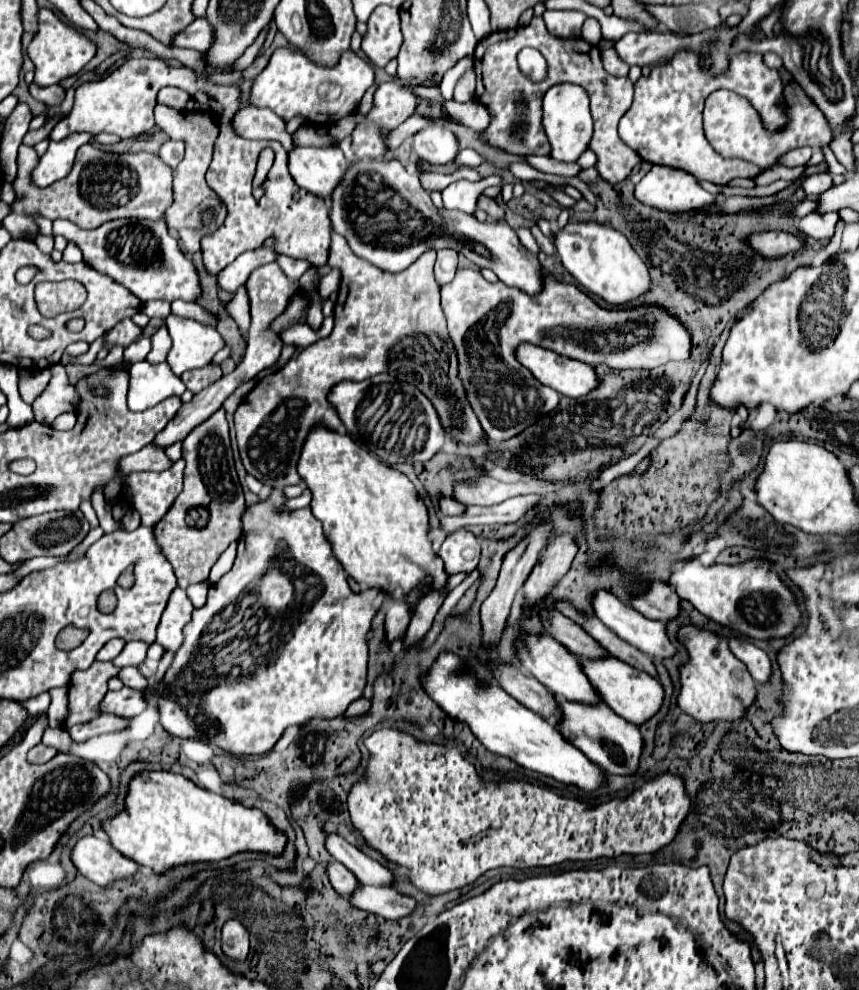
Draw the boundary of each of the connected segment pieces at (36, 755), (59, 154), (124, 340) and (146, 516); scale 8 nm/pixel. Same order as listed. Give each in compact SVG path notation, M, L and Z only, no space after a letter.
M37 744L35 748L29 750L29 762L31 762L31 764L43 764L43 762L51 760L55 754L57 754L55 748L51 748L51 746L43 746L43 744Z
M71 134L63 142L51 142L47 152L41 156L37 168L31 174L31 182L35 186L49 186L71 172L73 158L79 146L87 144L93 136L91 134Z
M129 318L119 322L115 328L107 332L107 348L113 348L113 344L121 344L127 348L131 342L135 342L141 336L141 328L135 326Z
M177 460L165 472L133 472L123 484L133 486L133 508L141 514L143 526L155 526L183 488L185 462Z

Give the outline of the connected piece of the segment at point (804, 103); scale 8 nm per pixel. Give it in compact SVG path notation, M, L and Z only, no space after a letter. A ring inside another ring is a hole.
M791 82L785 86L785 104L787 104L787 116L789 122L783 130L769 134L755 108L741 96L729 90L717 90L713 92L707 102L705 102L705 112L703 112L703 124L705 124L705 136L711 142L711 146L727 156L727 158L745 158L755 162L761 168L769 168L777 164L779 154L801 148L801 146L811 146L811 148L821 148L831 142L833 132L829 130L829 124L823 116L823 112L803 94L797 82Z

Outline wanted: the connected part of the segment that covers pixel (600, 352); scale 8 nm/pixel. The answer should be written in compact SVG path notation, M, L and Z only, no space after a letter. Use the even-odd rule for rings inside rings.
M463 268L457 270L455 278L443 286L441 290L441 306L447 318L451 340L455 342L457 356L459 356L459 376L463 380L463 386L469 396L469 404L473 406L483 430L487 432L489 440L501 442L507 440L519 432L523 432L527 426L537 422L541 416L549 414L557 404L559 396L555 390L543 386L535 380L535 376L519 366L515 360L515 348L521 342L531 342L535 346L553 350L557 354L565 354L567 358L581 360L589 366L607 364L611 368L657 368L661 364L667 364L671 360L687 360L691 356L691 334L687 326L671 312L667 312L659 304L641 304L635 308L625 310L605 310L599 304L595 304L585 292L581 292L577 286L561 282L553 278L549 272L543 276L549 276L545 280L545 286L539 294L525 294L519 288L505 286L503 282L487 282L477 270Z

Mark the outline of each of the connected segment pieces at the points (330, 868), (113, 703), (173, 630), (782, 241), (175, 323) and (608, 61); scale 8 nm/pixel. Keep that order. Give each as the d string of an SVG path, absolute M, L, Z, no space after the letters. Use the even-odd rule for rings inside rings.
M331 860L331 864L327 864L325 872L327 872L327 878L331 880L331 886L335 890L339 890L341 896L347 896L347 892L355 890L357 878L343 864L337 864L335 860Z
M121 688L119 692L107 692L99 710L103 714L115 714L121 718L131 718L141 714L147 708L143 692L131 690L131 688Z
M175 588L171 592L171 598L167 602L167 608L163 612L163 618L161 618L161 624L157 628L157 642L171 650L171 652L177 652L181 642L183 642L183 626L191 620L191 612L193 612L193 606L191 606L191 600L187 598L185 590L183 588Z
M763 232L763 234L751 236L749 244L759 254L767 258L775 258L775 256L783 256L793 250L801 250L805 246L805 236L803 234L791 236L785 232Z
M169 314L167 330L171 336L167 364L177 376L181 376L185 370L207 366L213 360L213 356L225 346L223 338L213 326L201 324L197 320Z
M607 50L605 54L607 54L607 56L603 56L603 66L605 66L605 70L607 70L609 74L613 74L613 76L627 76L627 74L629 74L629 64L627 64L627 62L623 62L623 60L617 58L617 56L611 56L609 50Z

